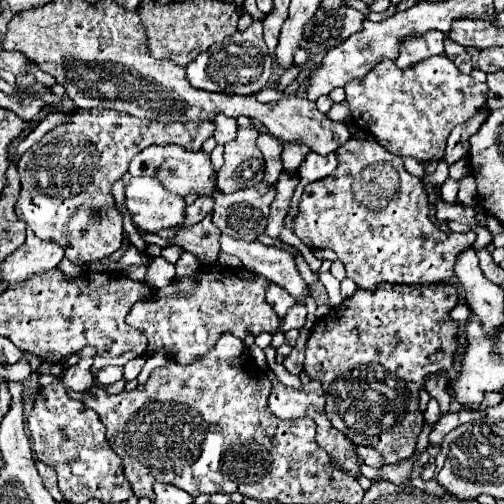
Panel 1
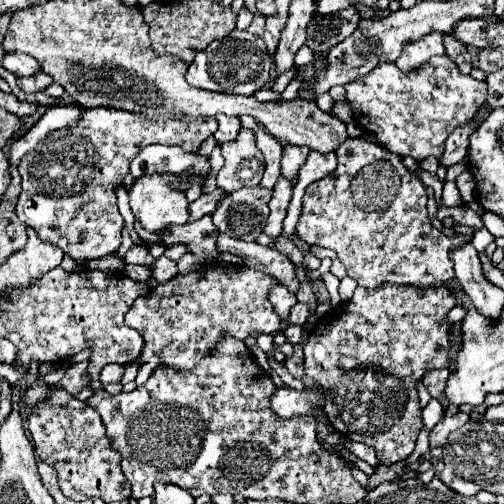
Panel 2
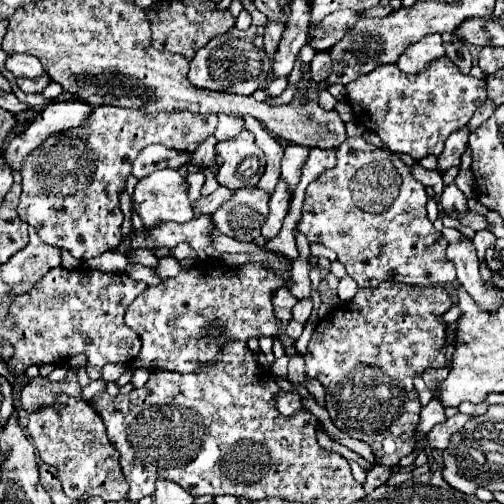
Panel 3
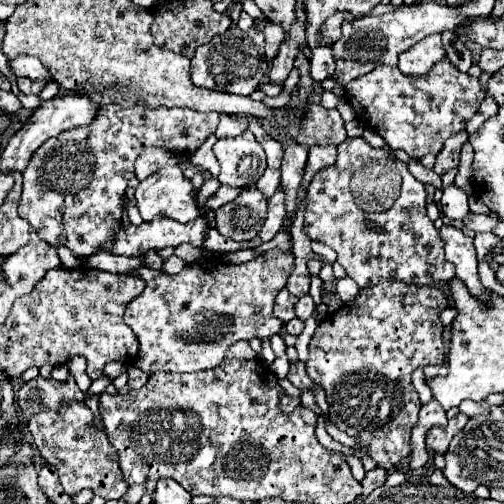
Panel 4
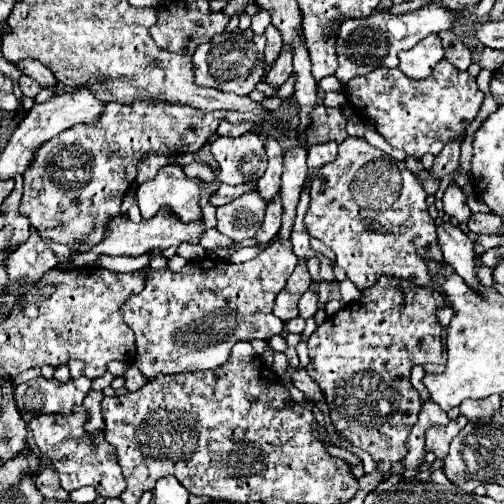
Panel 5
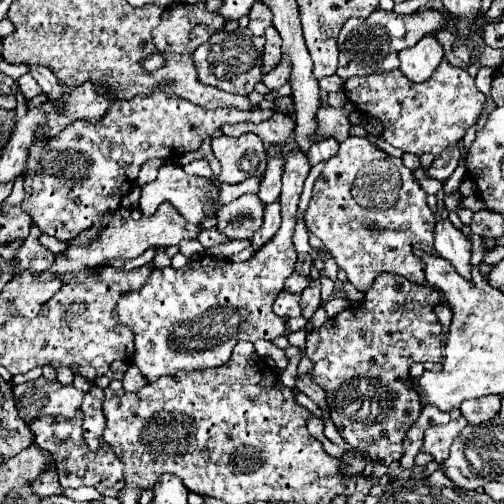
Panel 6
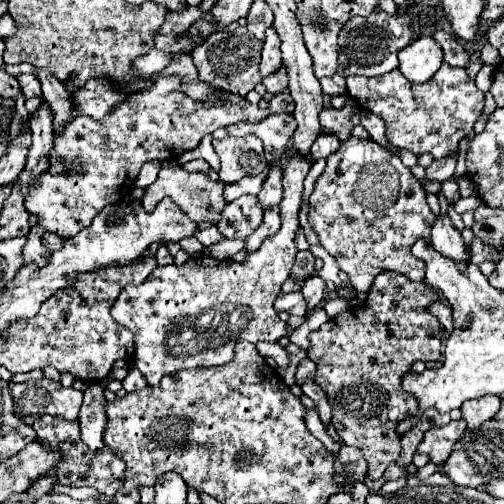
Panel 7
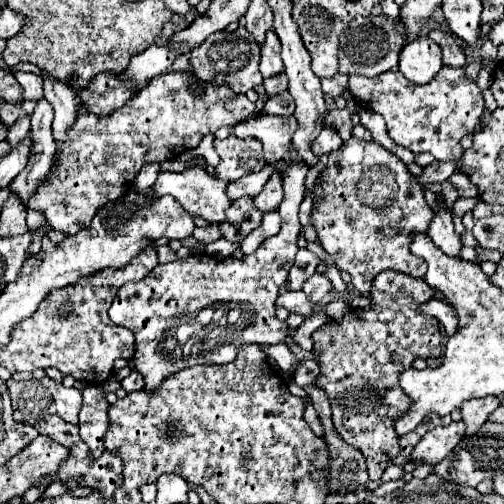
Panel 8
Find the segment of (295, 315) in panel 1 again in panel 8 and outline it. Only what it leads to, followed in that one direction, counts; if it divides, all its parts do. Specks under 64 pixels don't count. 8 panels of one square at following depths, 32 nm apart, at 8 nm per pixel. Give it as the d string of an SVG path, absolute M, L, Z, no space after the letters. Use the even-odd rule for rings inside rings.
M316 272L312 278L308 278L308 280L304 282L304 286L302 286L302 292L304 292L314 304L318 304L330 290L332 290L330 280L328 280L324 274L320 274L320 272Z

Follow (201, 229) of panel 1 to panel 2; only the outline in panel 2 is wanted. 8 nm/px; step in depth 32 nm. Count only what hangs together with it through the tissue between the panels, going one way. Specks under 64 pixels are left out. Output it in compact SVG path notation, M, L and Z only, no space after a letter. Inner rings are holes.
M204 216L200 222L192 224L180 224L180 226L168 226L162 232L156 232L166 246L172 244L184 244L202 264L212 262L218 258L218 246L216 246L216 226L212 224L210 216Z

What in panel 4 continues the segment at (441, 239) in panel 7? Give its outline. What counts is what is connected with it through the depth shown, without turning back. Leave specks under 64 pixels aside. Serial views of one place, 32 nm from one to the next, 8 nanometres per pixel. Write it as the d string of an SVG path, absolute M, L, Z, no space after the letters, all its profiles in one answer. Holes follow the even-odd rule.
M443 225L440 228L440 236L446 242L446 260L456 266L456 276L464 282L468 292L482 304L490 304L492 290L484 288L478 276L478 260L476 250L472 244L472 238L466 238L458 228Z

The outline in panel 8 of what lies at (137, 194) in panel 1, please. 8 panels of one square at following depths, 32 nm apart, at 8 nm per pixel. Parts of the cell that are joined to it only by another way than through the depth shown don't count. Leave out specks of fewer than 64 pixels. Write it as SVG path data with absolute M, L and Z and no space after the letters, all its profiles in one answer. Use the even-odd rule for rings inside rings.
M190 168L190 170L182 170L182 172L160 172L158 180L152 186L152 194L148 194L146 204L152 204L152 200L170 194L176 198L178 204L182 204L182 208L192 216L192 218L202 218L206 222L224 222L224 210L228 208L228 204L232 204L232 200L228 200L226 196L226 180L220 178L212 178L206 170L202 168Z

